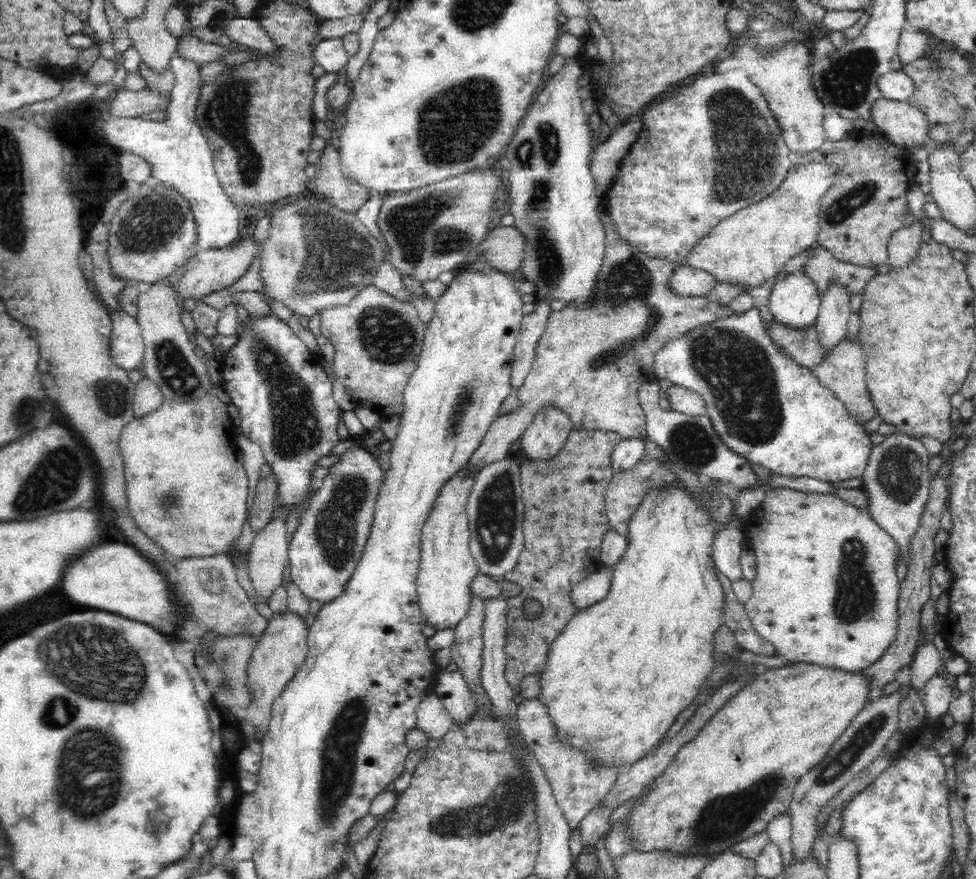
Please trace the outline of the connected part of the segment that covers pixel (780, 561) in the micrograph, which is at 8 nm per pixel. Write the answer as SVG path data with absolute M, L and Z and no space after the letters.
M774 488L774 490L767 492L764 502L746 520L743 530L746 543L751 547L751 550L754 550L757 563L756 576L751 580L753 595L743 605L758 636L774 646L777 655L783 655L790 663L816 664L846 672L861 672L880 660L880 656L896 638L897 601L902 584L896 576L898 545L883 528L880 528L867 509L852 506L833 494L804 493L792 491L789 488Z

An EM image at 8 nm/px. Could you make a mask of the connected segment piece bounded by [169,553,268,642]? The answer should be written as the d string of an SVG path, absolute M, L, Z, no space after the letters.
M220 553L206 558L188 558L174 563L176 573L169 577L178 583L184 599L188 601L195 619L219 636L249 634L255 642L262 638L267 619L250 603L246 591L240 587L230 555Z

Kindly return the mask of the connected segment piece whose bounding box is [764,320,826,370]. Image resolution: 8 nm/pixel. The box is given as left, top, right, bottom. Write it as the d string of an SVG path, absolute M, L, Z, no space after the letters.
M773 320L769 325L764 322L764 329L772 343L778 350L784 350L784 355L789 355L796 363L811 370L820 364L826 356L823 348L817 339L815 326L808 326L808 329L797 330L797 328L787 328L779 322Z

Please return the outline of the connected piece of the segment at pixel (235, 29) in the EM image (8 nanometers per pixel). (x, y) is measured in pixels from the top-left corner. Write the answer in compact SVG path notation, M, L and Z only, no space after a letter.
M234 18L225 28L224 36L230 38L237 47L262 49L273 51L273 43L260 23L250 18Z

